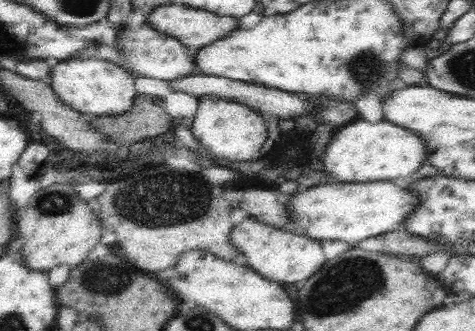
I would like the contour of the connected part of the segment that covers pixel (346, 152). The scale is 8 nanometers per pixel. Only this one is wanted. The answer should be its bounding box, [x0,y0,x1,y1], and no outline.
[322,119,426,183]

